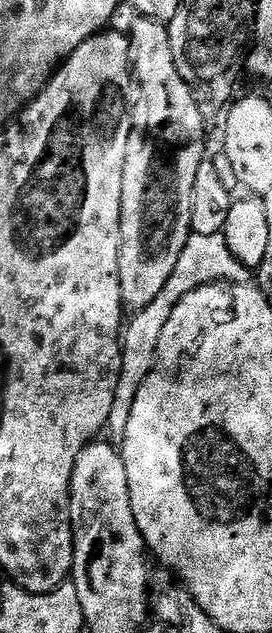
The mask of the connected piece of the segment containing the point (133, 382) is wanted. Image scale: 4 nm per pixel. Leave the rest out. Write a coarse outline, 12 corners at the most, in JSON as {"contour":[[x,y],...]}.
{"contour":[[223,233],[192,234],[160,294],[122,330],[120,386],[106,432],[122,441],[160,334],[192,290],[238,282]]}

